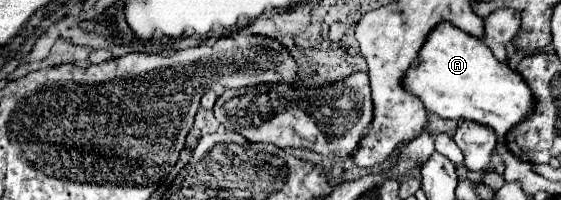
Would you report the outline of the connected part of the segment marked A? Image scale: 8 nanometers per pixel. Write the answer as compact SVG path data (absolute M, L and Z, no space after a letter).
M439 24L423 44L417 62L407 70L405 88L423 100L429 112L441 118L473 120L495 130L503 138L513 126L523 122L535 106L535 96L519 72L499 62L483 40L465 34L463 30Z

